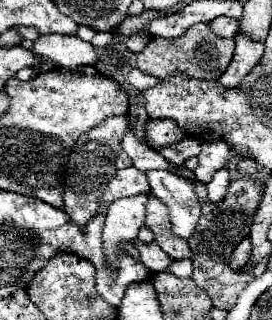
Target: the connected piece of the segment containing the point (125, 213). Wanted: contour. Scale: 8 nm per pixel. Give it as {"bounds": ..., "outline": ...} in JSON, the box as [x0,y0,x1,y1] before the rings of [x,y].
{"bounds":[102,195,146,271],"outline":[[[146,195],[124,197],[110,203],[106,211],[102,241],[106,263],[112,271],[116,271],[120,257],[128,255],[126,245],[132,245],[138,239],[138,229],[144,225],[146,199]]]}

